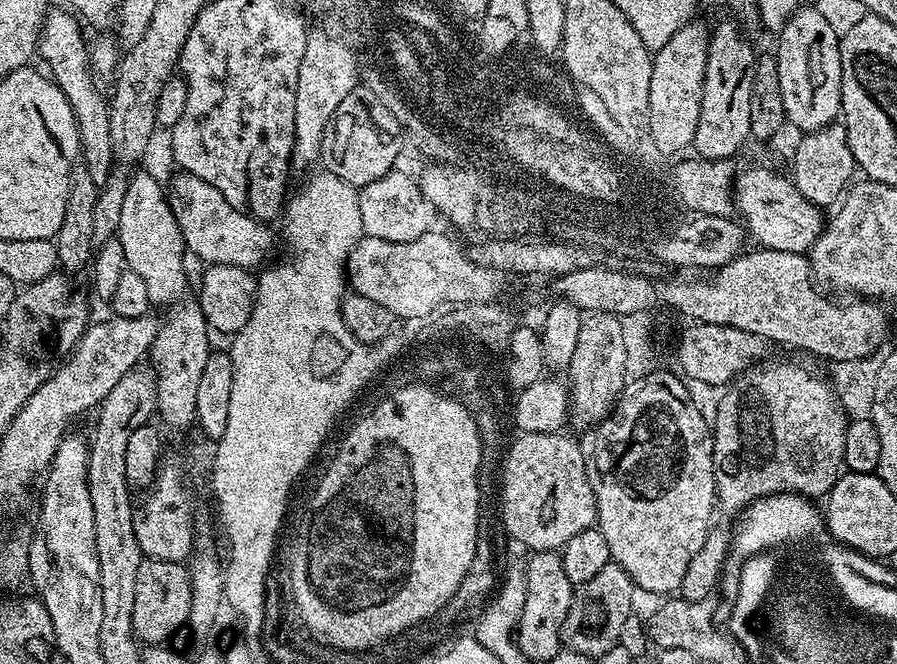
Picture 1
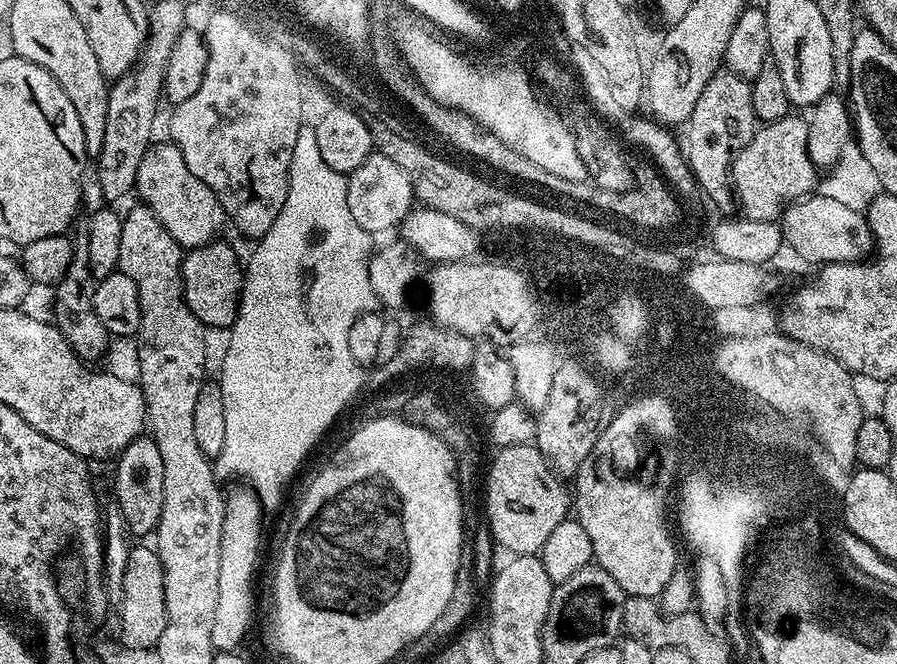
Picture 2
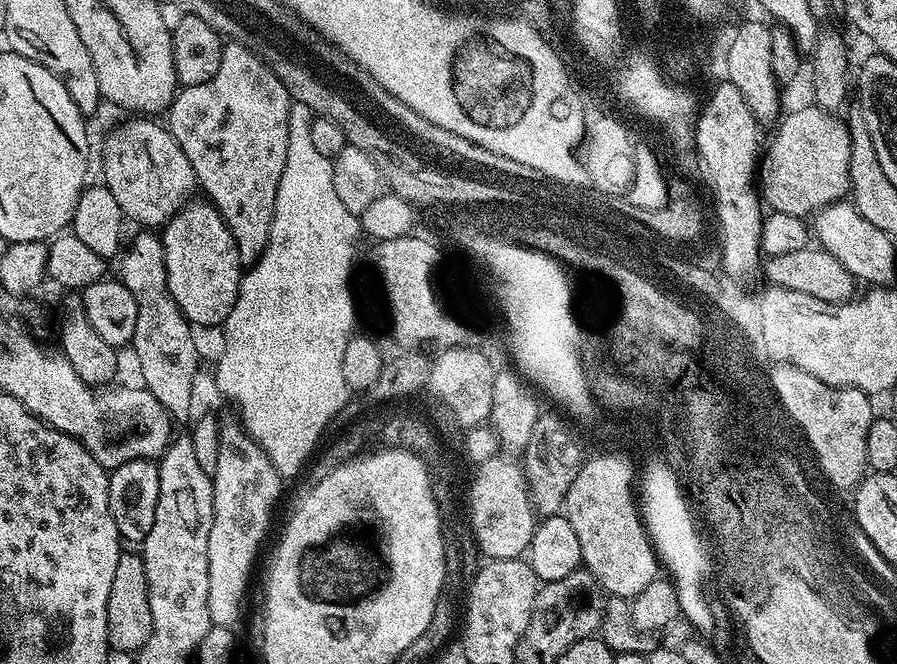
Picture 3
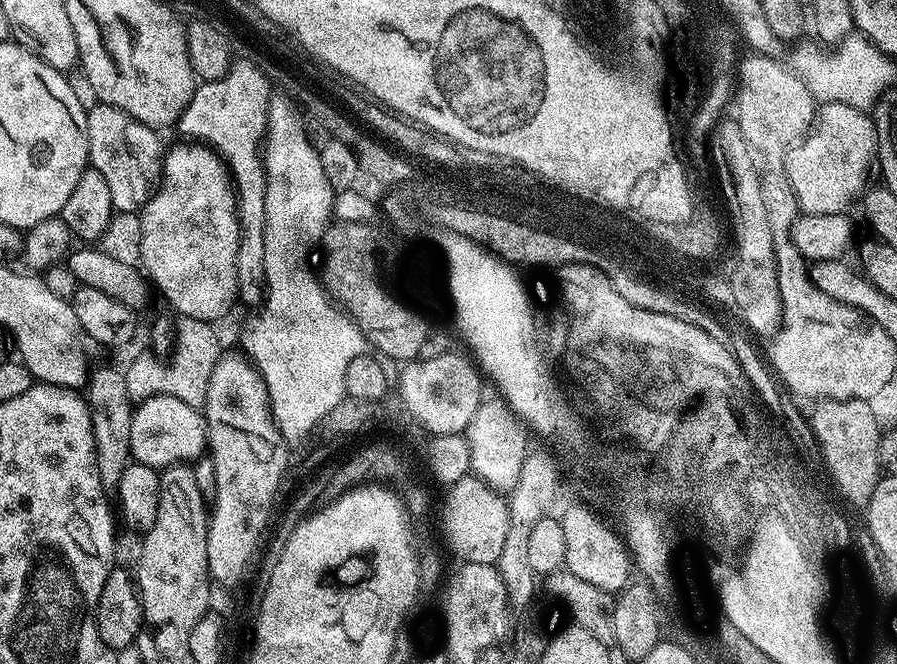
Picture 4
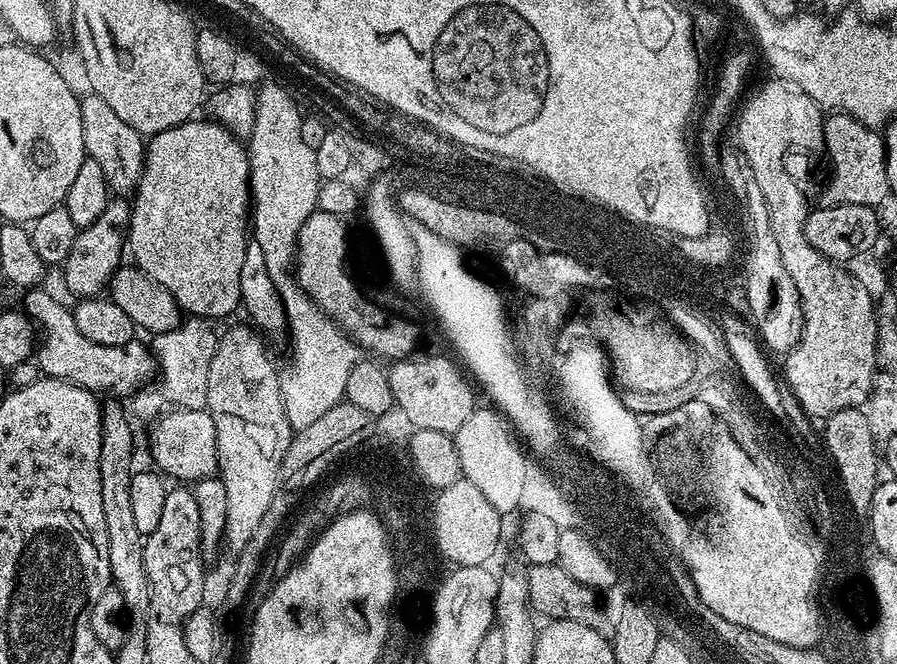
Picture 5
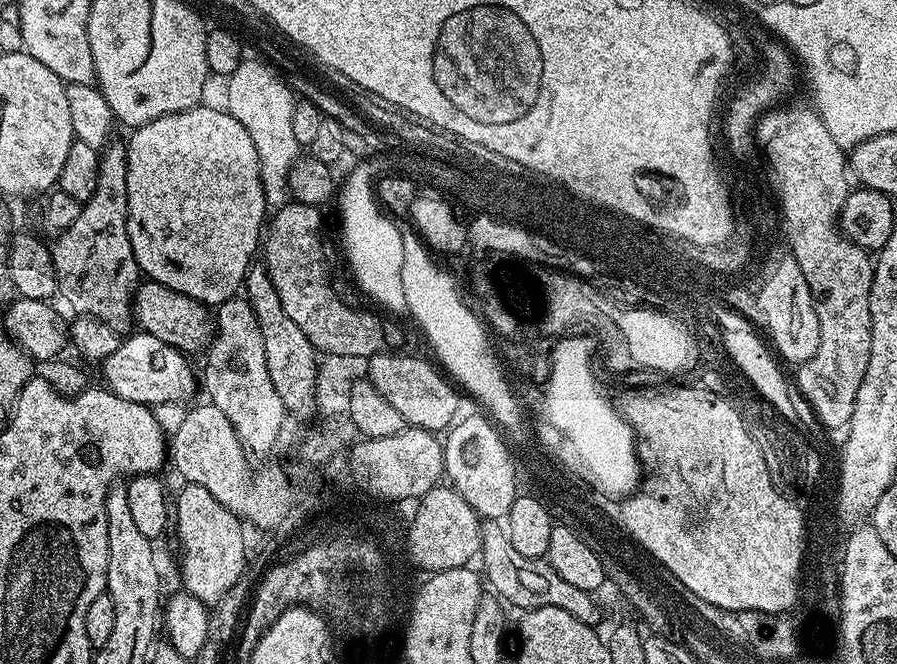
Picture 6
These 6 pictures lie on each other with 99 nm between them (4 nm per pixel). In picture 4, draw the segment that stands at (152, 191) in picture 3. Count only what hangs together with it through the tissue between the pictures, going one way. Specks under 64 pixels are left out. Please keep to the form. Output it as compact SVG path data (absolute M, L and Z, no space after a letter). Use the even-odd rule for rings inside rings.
M97 103L88 113L88 159L91 167L106 178L110 198L117 213L139 213L152 199L154 189L162 176L165 145L160 145L157 129L130 118L122 110L109 104Z

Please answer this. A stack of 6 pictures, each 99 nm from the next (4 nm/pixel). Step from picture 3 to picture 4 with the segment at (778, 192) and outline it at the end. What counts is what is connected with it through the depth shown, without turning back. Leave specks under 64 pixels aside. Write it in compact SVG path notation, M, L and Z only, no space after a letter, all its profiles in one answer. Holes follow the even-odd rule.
M821 103L813 117L808 133L792 145L784 159L784 168L795 192L797 207L802 214L836 214L849 211L852 202L859 199L867 187L870 166L876 160L877 130L872 117L863 109L848 103Z

